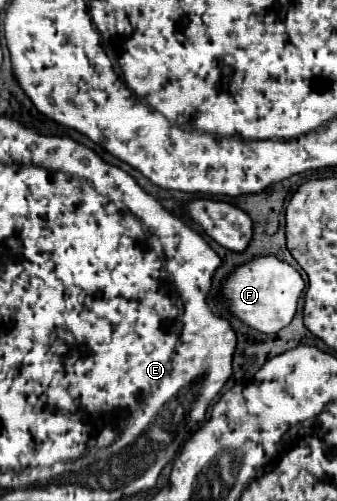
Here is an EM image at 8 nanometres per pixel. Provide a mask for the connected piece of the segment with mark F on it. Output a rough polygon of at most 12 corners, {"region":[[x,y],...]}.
{"region":[[258,257],[224,281],[240,321],[272,335],[294,319],[304,279]]}

